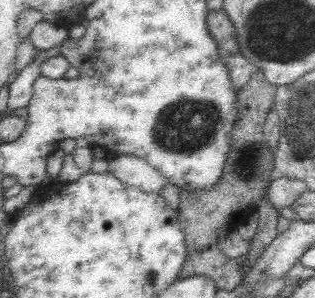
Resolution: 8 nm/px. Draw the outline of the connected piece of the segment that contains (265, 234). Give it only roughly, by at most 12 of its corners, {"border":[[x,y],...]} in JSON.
{"border":[[264,191],[257,233],[247,252],[243,273],[254,265],[274,238],[280,214],[266,199]]}

